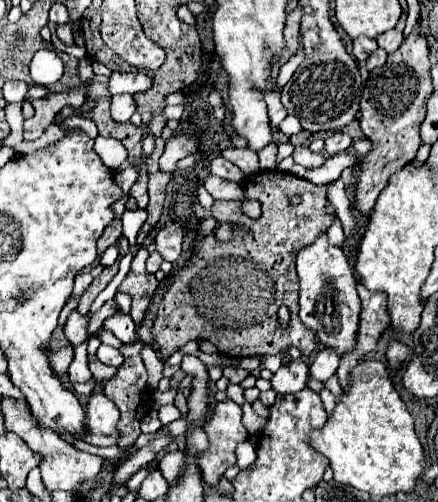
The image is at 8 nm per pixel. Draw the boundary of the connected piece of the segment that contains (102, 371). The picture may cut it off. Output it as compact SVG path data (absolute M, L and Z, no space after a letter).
M90 360L90 370L92 370L92 374L94 374L94 380L98 382L98 384L104 384L104 380L110 380L110 376L114 376L114 372L116 372L116 368L114 366L106 366L106 364L102 364L100 360Z

